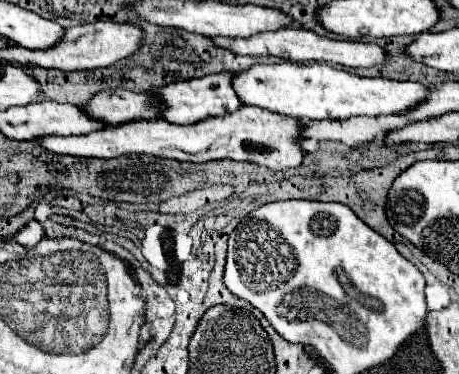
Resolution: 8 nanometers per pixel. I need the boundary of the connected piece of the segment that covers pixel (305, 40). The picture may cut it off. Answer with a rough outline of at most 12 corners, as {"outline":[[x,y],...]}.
{"outline":[[302,28],[248,38],[210,36],[236,54],[326,62],[384,64],[376,44],[340,42]]}

